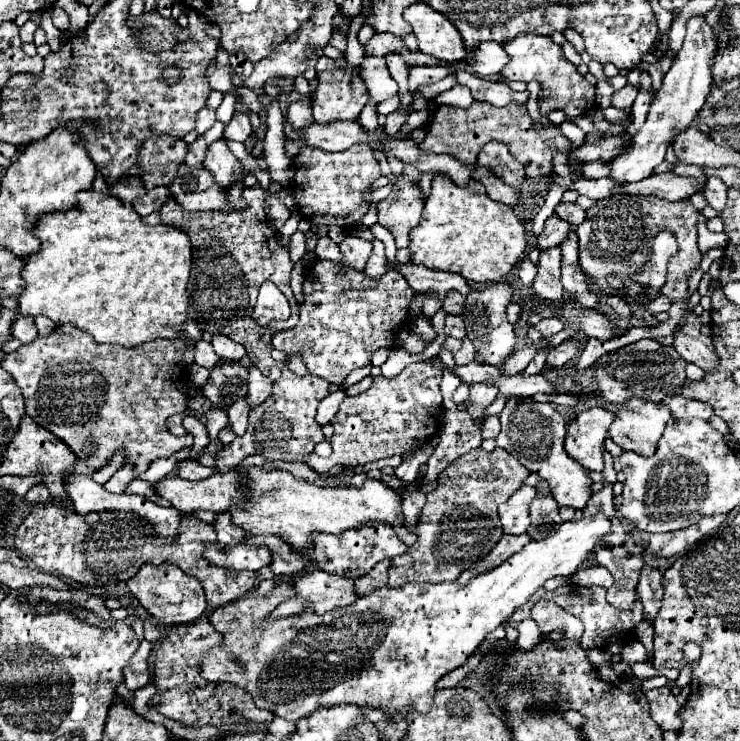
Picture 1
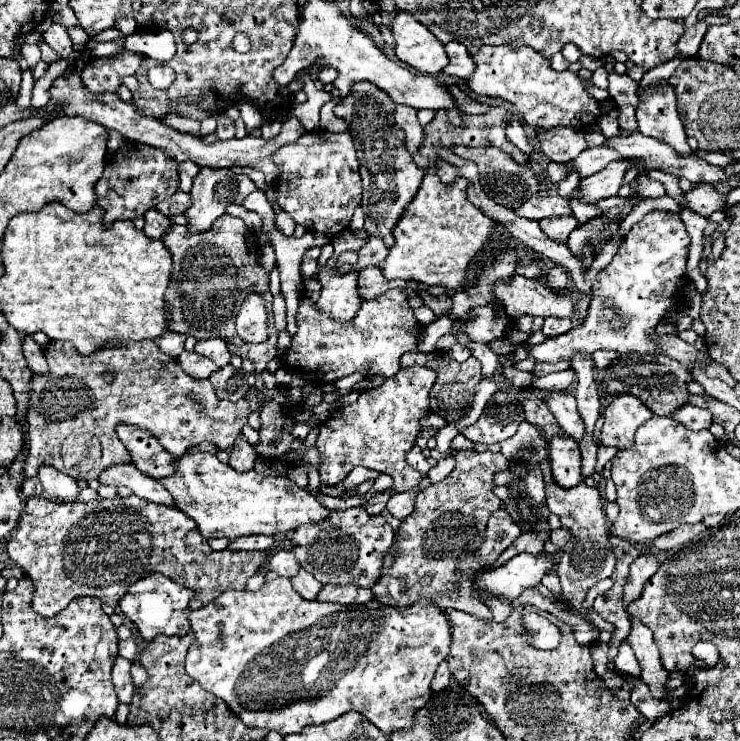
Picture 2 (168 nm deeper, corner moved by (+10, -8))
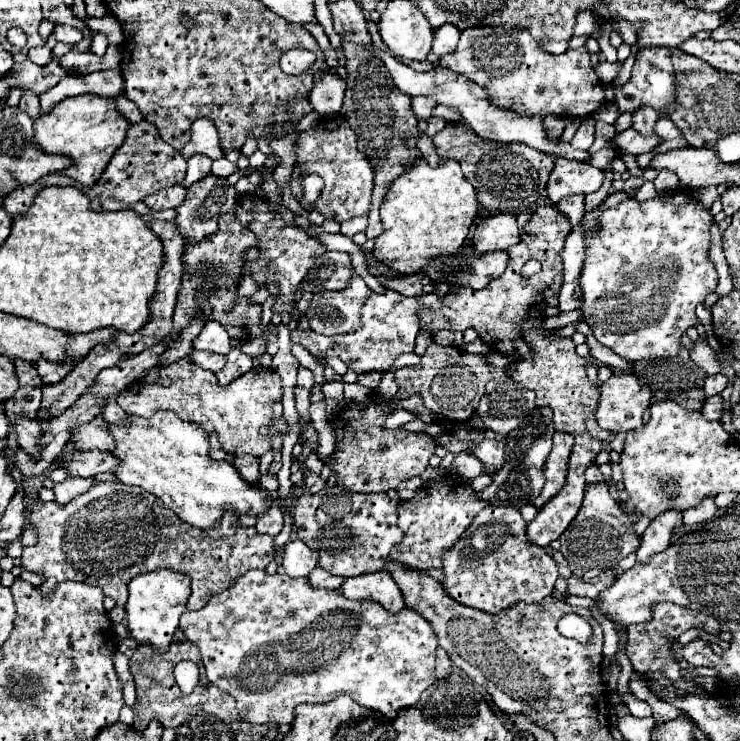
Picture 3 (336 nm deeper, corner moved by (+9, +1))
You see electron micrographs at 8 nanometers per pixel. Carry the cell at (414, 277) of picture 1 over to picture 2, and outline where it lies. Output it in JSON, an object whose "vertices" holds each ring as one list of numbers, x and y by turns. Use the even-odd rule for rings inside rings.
{"vertices":[[374,265,360,271,360,275,358,275,358,293,360,293,362,299,374,299,374,297,378,297,378,295,382,295,390,289,414,289,418,293,420,285,416,281,400,281,400,279,390,281,390,279,384,277,382,269,374,267]]}

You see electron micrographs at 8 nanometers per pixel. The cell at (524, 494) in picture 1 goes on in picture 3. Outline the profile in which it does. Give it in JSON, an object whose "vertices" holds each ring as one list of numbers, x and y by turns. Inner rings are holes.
{"vertices":[[491,504,483,508,483,512,479,512,479,516,475,516,475,520,471,522,471,528,467,528,467,532,463,532,463,536,451,548,447,548,447,552,443,552,443,572,443,590,453,596,453,600,491,614,499,614,517,602,541,602,545,596,551,596,555,580,559,576,557,564,547,554,547,550,527,540,527,524,521,512,513,506]]}

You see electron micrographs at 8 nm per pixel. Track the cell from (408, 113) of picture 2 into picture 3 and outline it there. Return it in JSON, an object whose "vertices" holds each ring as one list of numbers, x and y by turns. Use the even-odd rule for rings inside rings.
{"vertices":[[413,98,413,112,417,116,417,120,427,120,429,116,433,116,433,108,435,108,435,100,427,100,427,98]]}

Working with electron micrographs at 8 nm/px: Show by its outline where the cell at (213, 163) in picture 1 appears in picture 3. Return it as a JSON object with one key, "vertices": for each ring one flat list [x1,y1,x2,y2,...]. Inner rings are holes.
{"vertices":[[213,174,195,182,191,188,187,188,187,196,185,196,183,204,175,210,177,216,173,218,177,230,181,232,181,236,185,240,185,248,187,248,187,244,197,244,199,240,203,240,203,236,209,236,211,232,215,232,219,216,227,214,233,208,233,204,237,202,237,198,239,198,239,192,235,188,231,188,225,178,217,178]]}

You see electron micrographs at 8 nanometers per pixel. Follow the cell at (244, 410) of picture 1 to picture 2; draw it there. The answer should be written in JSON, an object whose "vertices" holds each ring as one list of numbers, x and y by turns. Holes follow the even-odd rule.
{"vertices":[[238,435,238,441,234,443,234,449,230,453,230,465,236,471,250,471,254,467,254,461,256,461,256,453,252,445,246,441,244,435]]}

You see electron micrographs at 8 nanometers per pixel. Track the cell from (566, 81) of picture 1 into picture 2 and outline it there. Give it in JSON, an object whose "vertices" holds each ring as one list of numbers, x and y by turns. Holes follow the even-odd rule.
{"vertices":[[482,45,480,49,478,47,472,47,470,49,470,55,474,57,474,61,478,65,476,71,474,71,474,75,468,79,470,89,474,93,478,93,478,95,502,97,504,101,516,105,516,109,522,115,522,119,528,125,532,125,532,127,550,129,550,127,564,125,564,127,584,129,584,127,592,125,600,117,600,103,586,93,586,83,576,73,572,73,572,71,562,71,562,73,554,71,550,67,550,63,538,51,534,51,530,47,512,47,512,45,492,47,492,45]]}

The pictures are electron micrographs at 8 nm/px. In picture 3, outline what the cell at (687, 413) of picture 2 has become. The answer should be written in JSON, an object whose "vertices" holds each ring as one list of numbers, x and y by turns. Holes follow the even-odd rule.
{"vertices":[[711,396,705,400,701,414,707,420,721,420,721,412,723,412,723,396]]}

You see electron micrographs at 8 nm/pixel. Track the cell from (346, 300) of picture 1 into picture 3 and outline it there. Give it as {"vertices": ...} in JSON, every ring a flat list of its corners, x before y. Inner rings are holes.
{"vertices":[[385,290,385,294,373,294,367,298,363,306,363,326,357,332,351,334,339,334,339,336,319,336,311,330,293,330,291,342,305,346,315,358,329,358,339,356,349,370,357,374,365,372,387,372,395,358,403,352,413,352,415,338,419,334,419,318,415,310,419,308,441,308,437,294,421,294,415,298,401,296,393,290]]}

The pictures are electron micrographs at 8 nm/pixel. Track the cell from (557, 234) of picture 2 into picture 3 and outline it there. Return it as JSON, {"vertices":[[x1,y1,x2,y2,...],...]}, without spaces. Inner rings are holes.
{"vertices":[[585,194,565,196,563,200,559,200,557,208,571,220,573,226,577,226,585,216]]}

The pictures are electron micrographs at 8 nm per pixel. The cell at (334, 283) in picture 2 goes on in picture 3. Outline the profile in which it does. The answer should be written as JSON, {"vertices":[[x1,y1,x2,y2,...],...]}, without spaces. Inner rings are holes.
{"vertices":[[357,286,357,294,347,294,345,290,317,294,305,312,309,328,325,336,355,332,361,324,363,300,367,300,369,294,371,290,367,286]]}

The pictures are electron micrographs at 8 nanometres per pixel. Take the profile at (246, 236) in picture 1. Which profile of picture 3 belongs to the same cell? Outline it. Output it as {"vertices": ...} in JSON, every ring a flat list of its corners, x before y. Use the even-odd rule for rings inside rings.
{"vertices":[[225,214,219,218,219,230,207,238,203,238,199,244,189,246,183,254,183,278,181,288,177,296,177,306,173,314,173,328,183,330,189,326,193,318,207,316,207,320,217,320,231,338,241,338,243,342,251,342,255,336,261,336,263,330,259,328,261,318,261,306,251,304,247,298,239,298,239,304,235,308,235,296,237,288,231,286,231,282,239,280,241,266,243,266,243,252,257,245,257,237,251,230,241,226,233,214]]}

